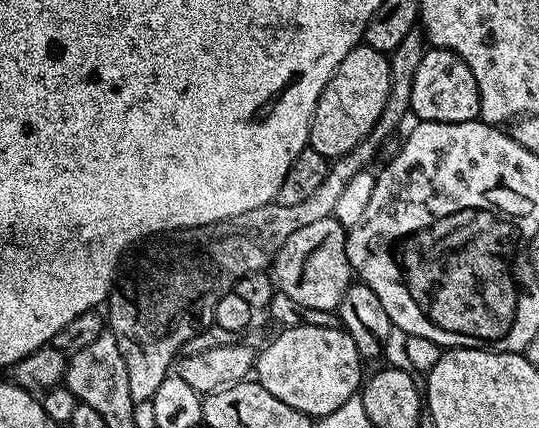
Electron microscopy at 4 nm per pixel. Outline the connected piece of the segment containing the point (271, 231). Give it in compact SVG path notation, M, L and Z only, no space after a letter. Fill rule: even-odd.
M415 29L404 37L404 41L400 41L395 51L389 52L392 85L384 113L380 113L380 121L376 121L370 136L360 141L356 149L330 163L320 189L315 189L312 197L300 201L300 205L280 205L275 201L224 223L175 231L159 242L163 243L158 251L140 260L138 268L115 286L108 300L108 330L116 337L120 353L124 353L124 363L128 365L128 389L133 403L148 401L156 389L160 389L160 381L166 379L182 346L192 341L196 333L213 324L220 297L235 290L244 277L270 269L281 255L288 254L301 241L305 231L313 232L320 221L333 216L336 203L349 181L371 166L369 163L381 149L382 142L408 115L412 77L416 77L416 69L420 69L420 61L427 49L423 32Z

